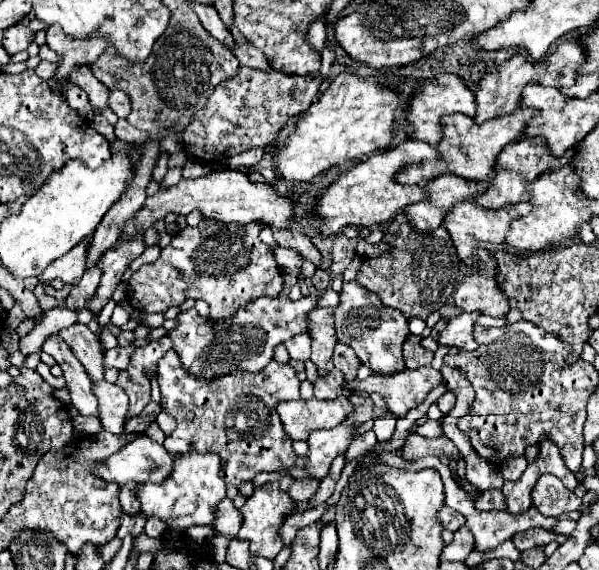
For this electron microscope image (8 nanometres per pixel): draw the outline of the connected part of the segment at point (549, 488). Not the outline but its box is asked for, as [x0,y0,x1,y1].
[533,474,583,516]

